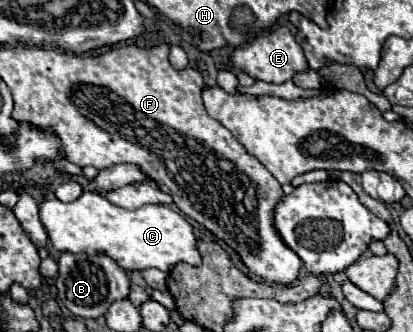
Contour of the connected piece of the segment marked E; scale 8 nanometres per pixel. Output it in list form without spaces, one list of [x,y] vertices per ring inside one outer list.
[[[276,27],[270,33],[256,37],[246,47],[236,49],[230,59],[232,59],[234,67],[238,67],[238,69],[246,71],[250,77],[254,77],[258,81],[266,81],[266,83],[284,83],[284,81],[290,81],[292,75],[304,73],[310,69],[302,47],[296,43],[294,35],[286,27]]]

